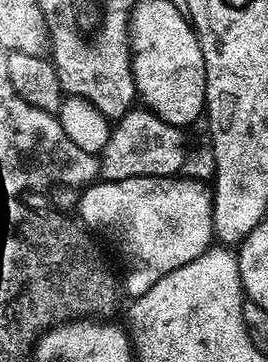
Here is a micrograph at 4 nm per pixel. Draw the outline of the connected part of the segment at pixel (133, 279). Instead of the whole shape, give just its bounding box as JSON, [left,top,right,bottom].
[79,174,215,298]

